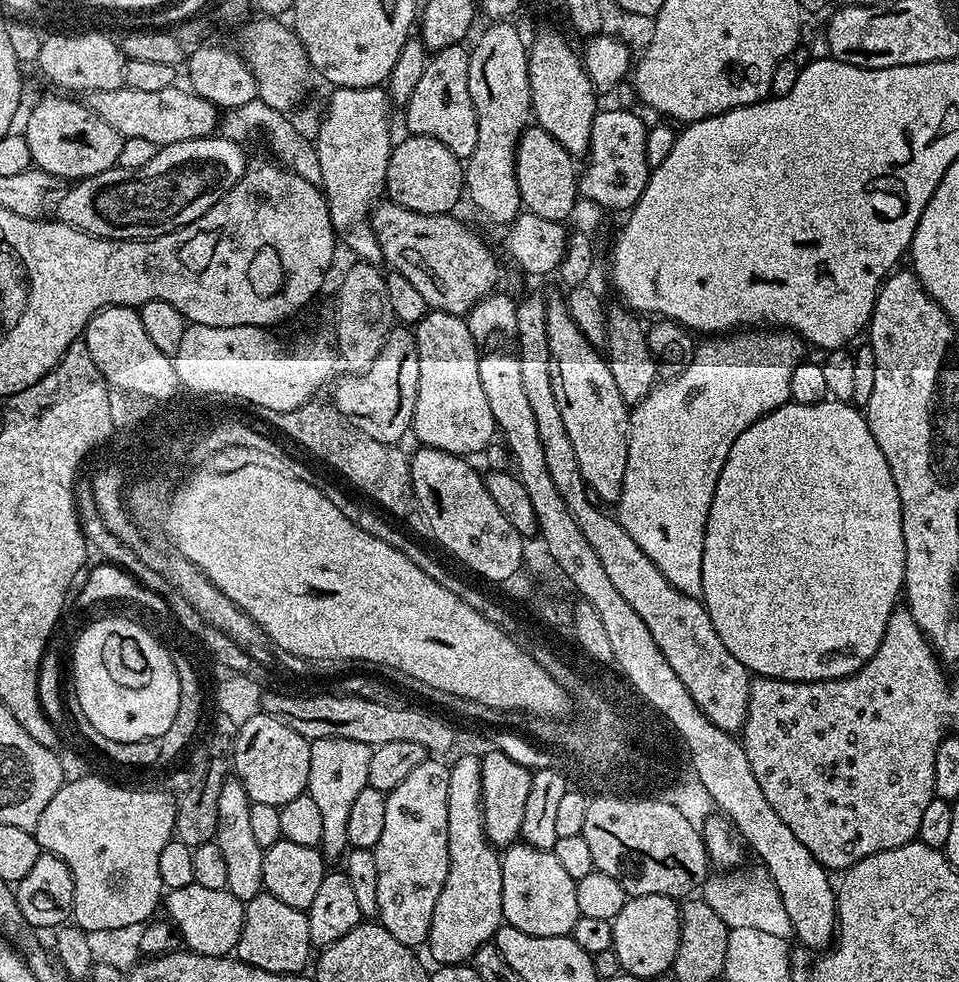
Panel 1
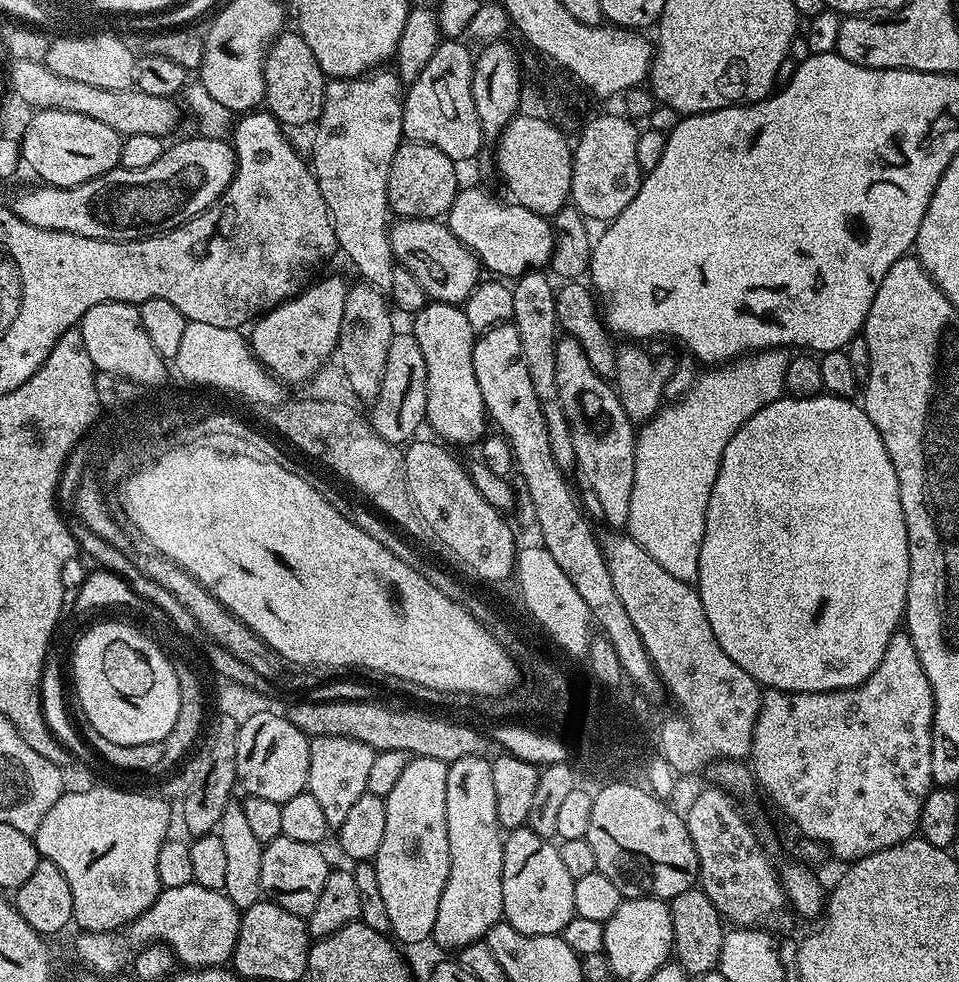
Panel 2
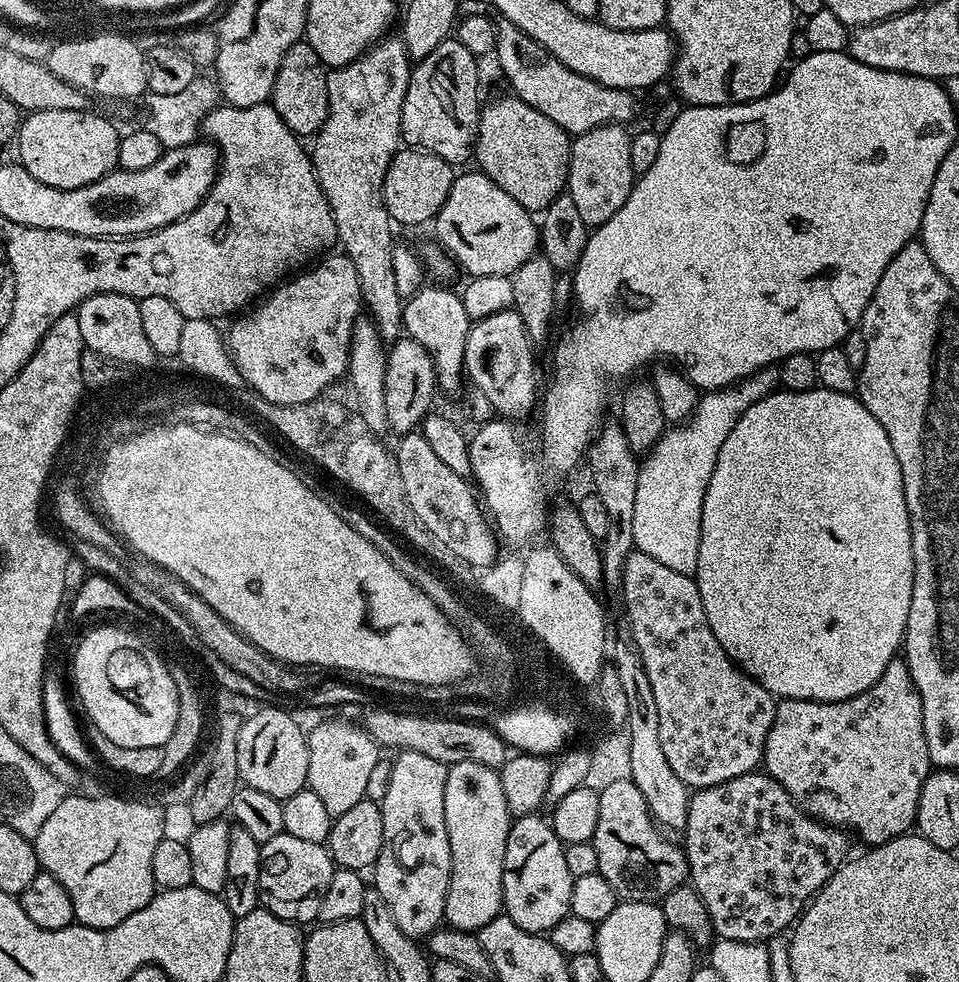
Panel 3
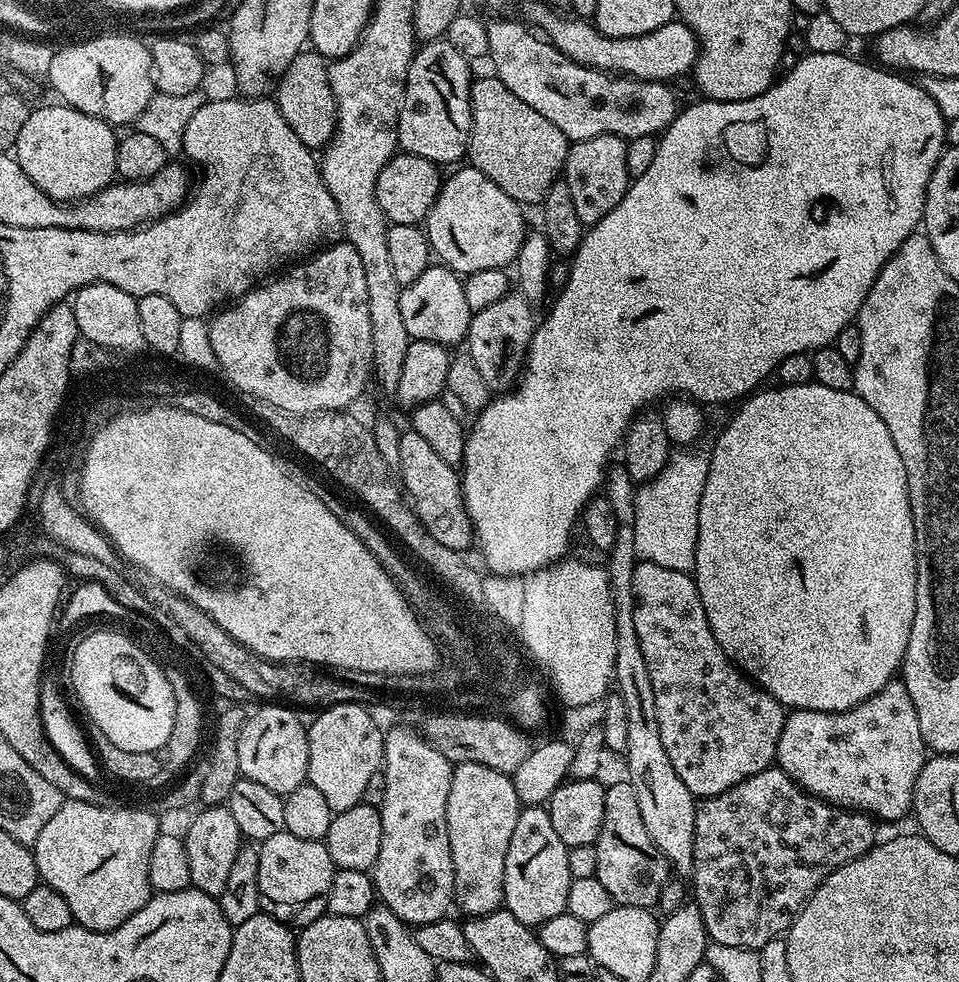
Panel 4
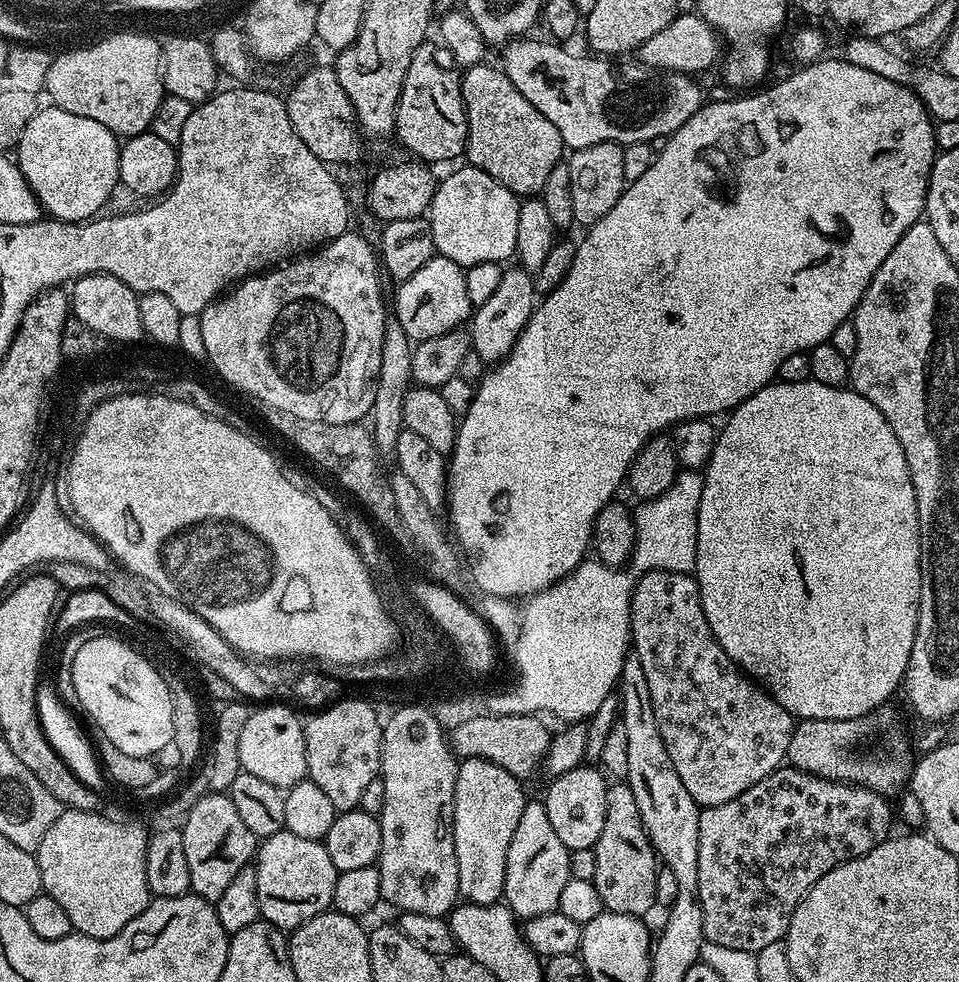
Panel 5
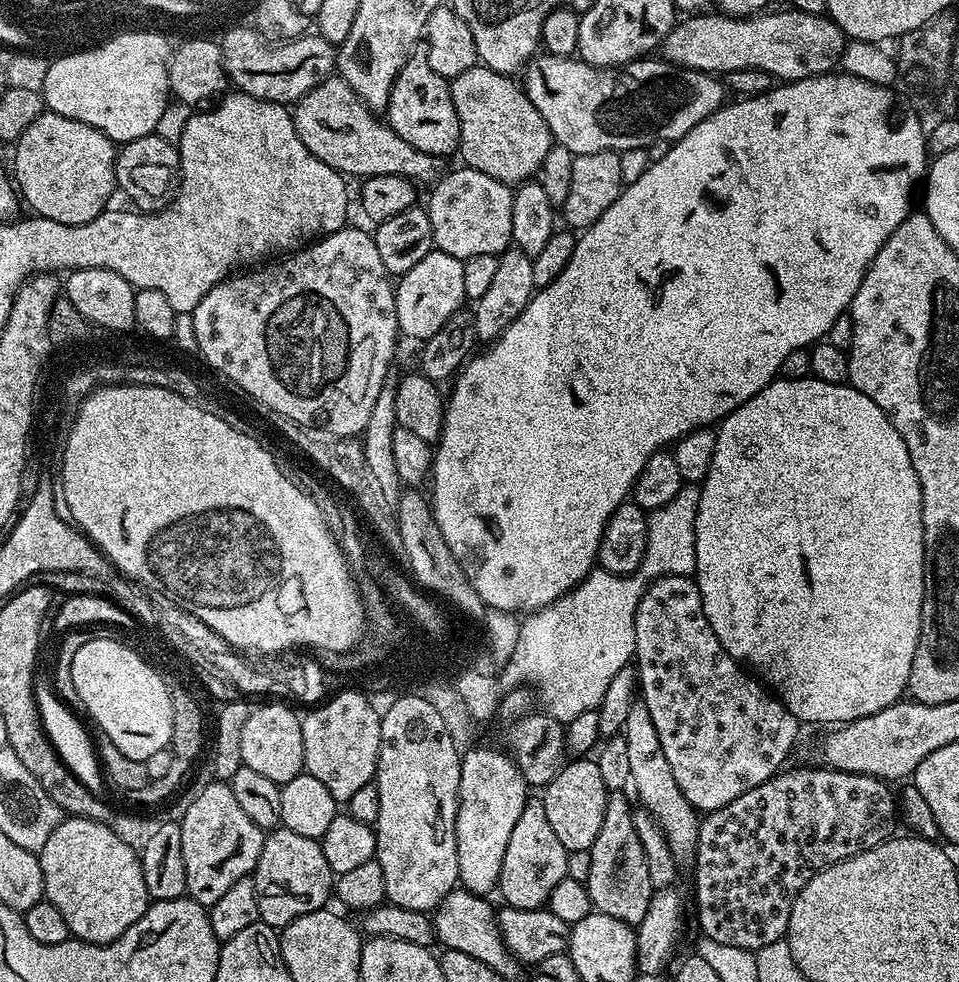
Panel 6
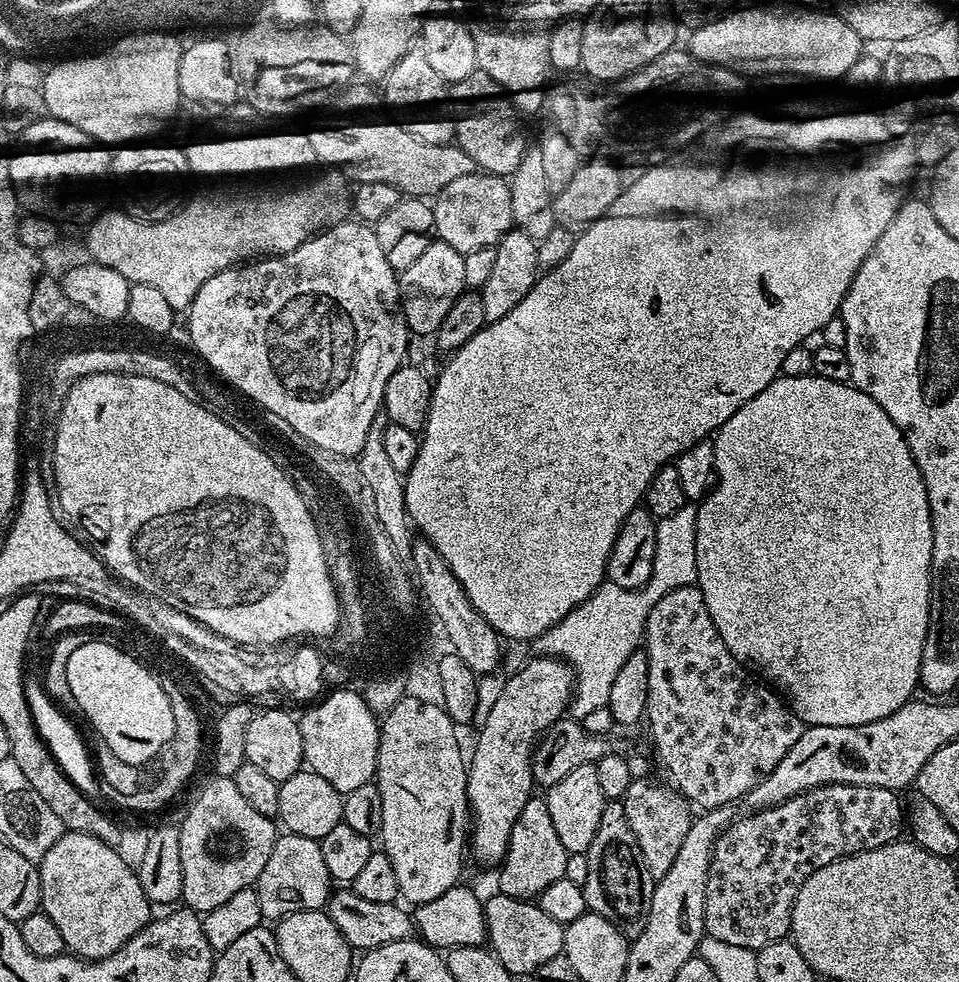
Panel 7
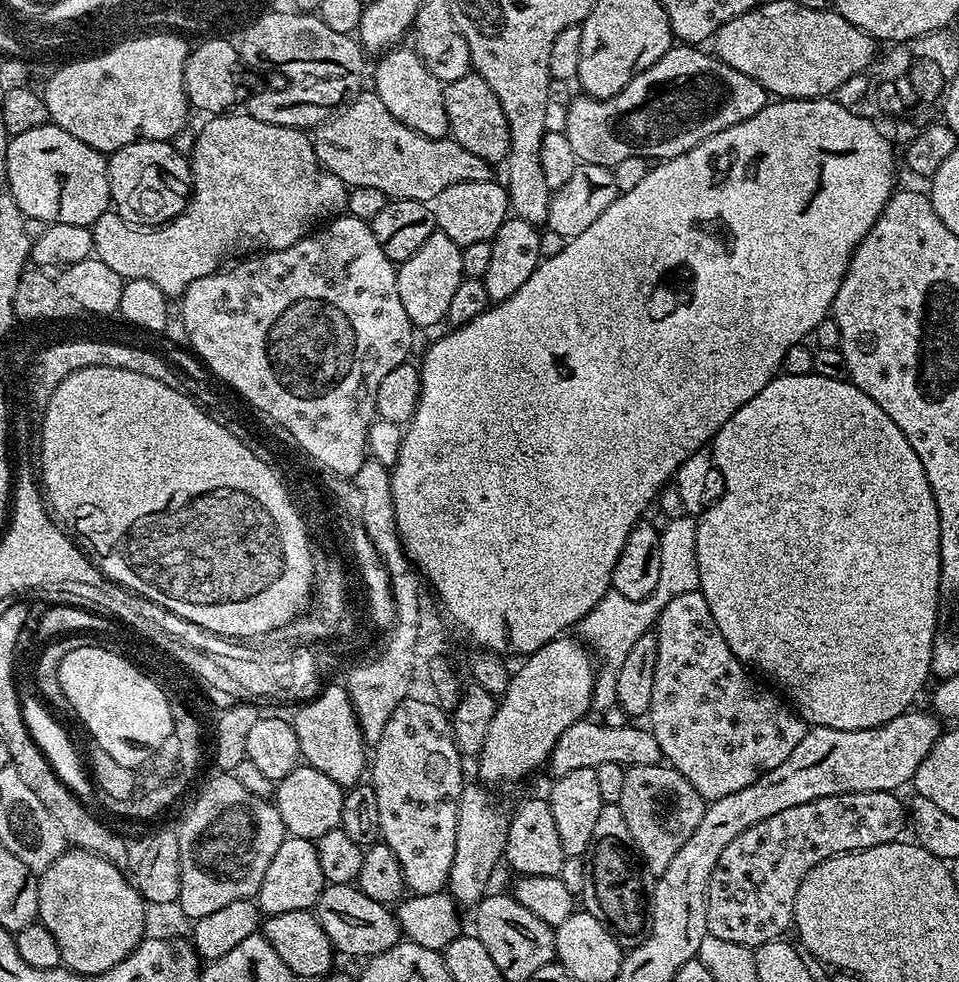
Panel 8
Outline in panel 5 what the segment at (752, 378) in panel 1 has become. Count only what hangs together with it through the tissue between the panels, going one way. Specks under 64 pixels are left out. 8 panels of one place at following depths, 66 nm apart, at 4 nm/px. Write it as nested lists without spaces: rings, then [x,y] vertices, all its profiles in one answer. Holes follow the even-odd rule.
[[[680,470],[676,480],[668,490],[653,500],[643,501],[635,509],[636,518],[636,550],[632,553],[631,567],[637,568],[637,573],[653,572],[654,570],[666,570],[667,572],[686,572],[689,574],[696,571],[696,535],[698,534],[698,506],[702,502],[702,486],[704,477],[696,470]]]

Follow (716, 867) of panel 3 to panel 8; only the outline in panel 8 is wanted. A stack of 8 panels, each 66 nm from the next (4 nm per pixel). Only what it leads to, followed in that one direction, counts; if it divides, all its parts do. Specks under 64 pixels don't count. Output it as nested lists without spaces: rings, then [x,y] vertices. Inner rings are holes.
[[[847,792],[837,796],[818,798],[814,802],[802,802],[802,806],[790,806],[766,822],[742,830],[718,858],[714,874],[708,883],[708,905],[706,906],[706,926],[708,935],[722,938],[726,942],[738,942],[742,946],[755,949],[771,940],[779,940],[784,932],[794,924],[794,902],[798,898],[798,886],[802,878],[810,874],[814,866],[843,852],[861,852],[870,846],[895,844],[906,832],[906,804],[899,800],[896,792]]]

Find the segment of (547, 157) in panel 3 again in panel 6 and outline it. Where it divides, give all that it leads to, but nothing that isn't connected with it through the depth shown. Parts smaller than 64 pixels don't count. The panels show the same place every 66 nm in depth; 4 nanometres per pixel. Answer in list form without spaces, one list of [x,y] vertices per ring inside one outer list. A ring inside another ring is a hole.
[[[483,66],[462,70],[450,82],[454,110],[460,127],[461,156],[467,167],[490,174],[498,182],[519,186],[537,175],[550,150],[554,147],[552,131],[542,114],[511,75]]]

